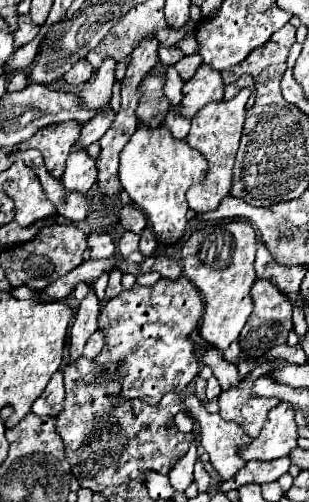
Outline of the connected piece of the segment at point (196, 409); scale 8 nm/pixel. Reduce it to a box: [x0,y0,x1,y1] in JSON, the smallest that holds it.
[183,395,251,481]

